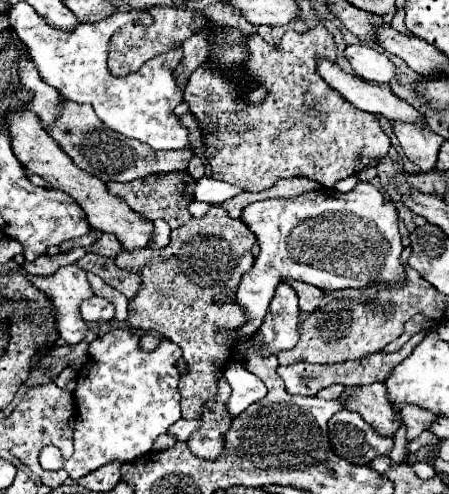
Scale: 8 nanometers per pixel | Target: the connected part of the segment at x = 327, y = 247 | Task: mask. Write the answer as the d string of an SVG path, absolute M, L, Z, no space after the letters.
M369 182L357 184L349 194L323 188L287 200L253 202L243 210L241 220L257 236L261 252L237 290L239 304L249 308L247 324L237 331L238 341L258 331L275 286L287 278L317 288L367 288L373 284L403 288L407 284L405 266L401 264L401 234L395 204L383 200L383 192Z

